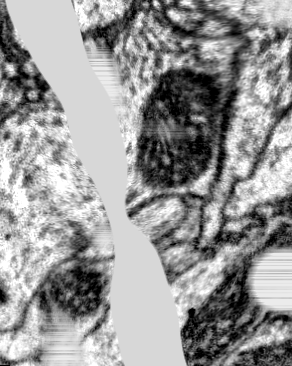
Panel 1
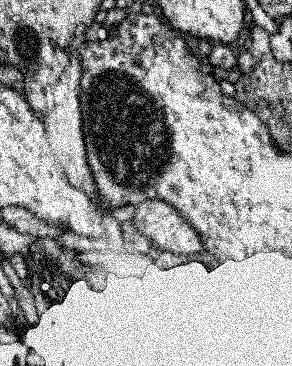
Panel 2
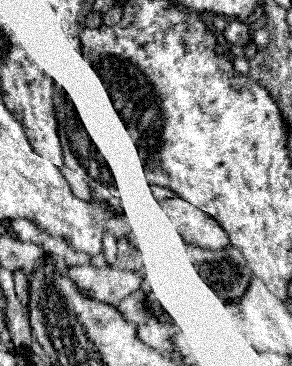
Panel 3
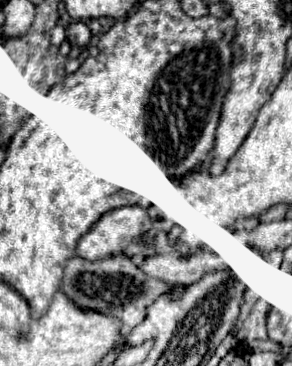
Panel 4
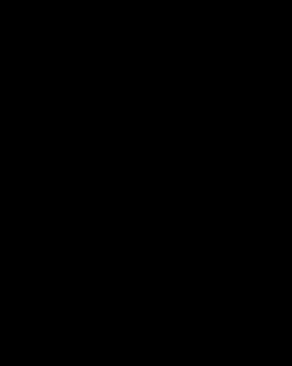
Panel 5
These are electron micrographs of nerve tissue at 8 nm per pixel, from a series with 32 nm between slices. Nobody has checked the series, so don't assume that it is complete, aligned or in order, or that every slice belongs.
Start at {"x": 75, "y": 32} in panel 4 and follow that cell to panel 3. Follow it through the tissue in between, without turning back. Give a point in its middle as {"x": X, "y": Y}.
{"x": 237, "y": 34}

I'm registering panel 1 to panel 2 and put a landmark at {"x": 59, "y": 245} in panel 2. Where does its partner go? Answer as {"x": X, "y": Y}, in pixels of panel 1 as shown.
{"x": 269, "y": 225}

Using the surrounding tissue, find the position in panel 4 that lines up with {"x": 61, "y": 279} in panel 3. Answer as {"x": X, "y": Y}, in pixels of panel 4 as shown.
{"x": 221, "y": 269}

